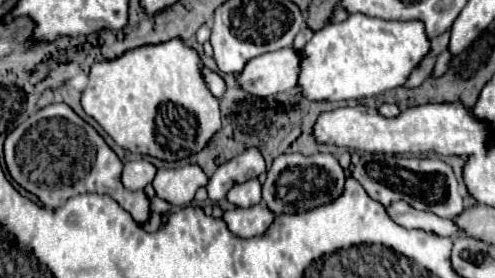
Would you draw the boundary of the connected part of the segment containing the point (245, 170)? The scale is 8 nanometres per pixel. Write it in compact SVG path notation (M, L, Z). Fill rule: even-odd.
M249 147L241 155L237 155L237 159L231 159L229 163L223 163L221 167L217 167L217 171L207 183L209 199L217 203L225 199L229 187L237 183L245 183L253 177L259 177L261 173L265 173L265 159L261 151L257 151L255 147Z

